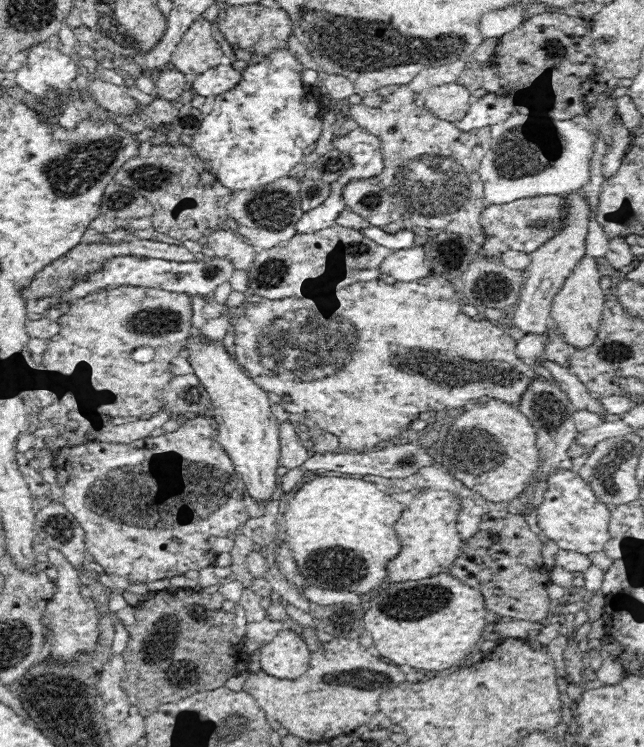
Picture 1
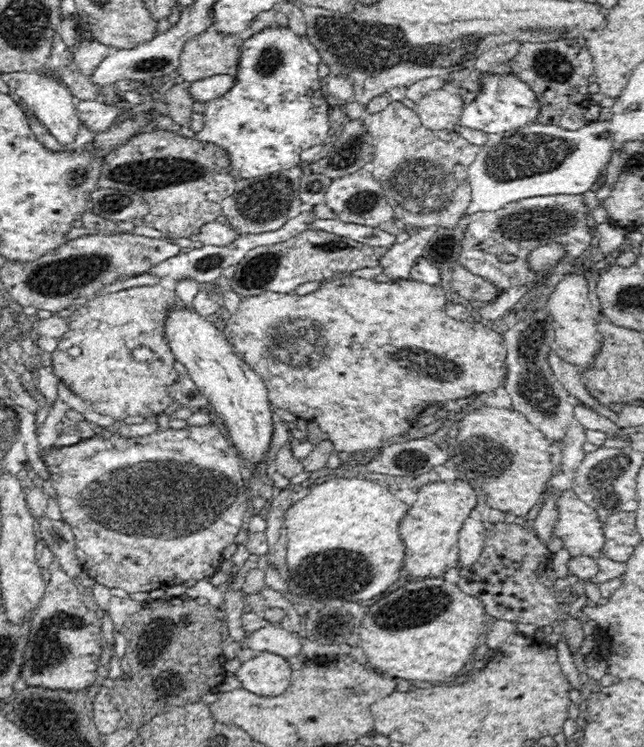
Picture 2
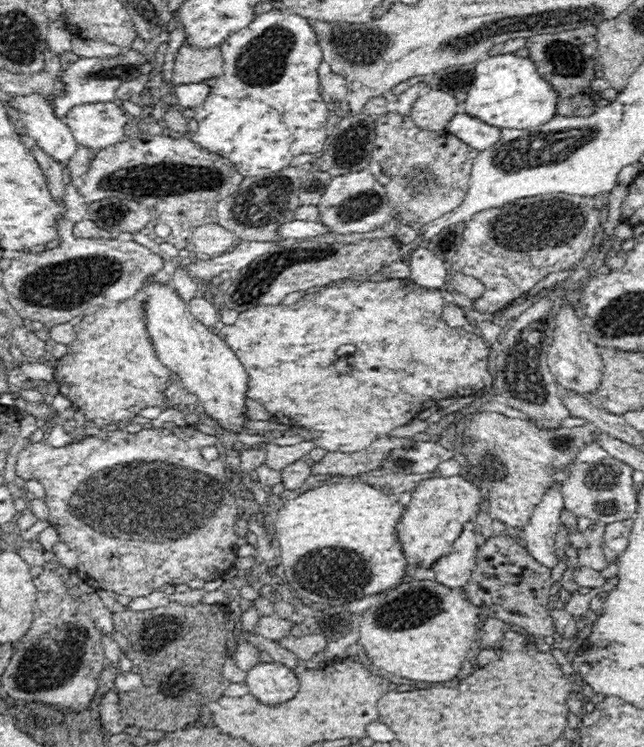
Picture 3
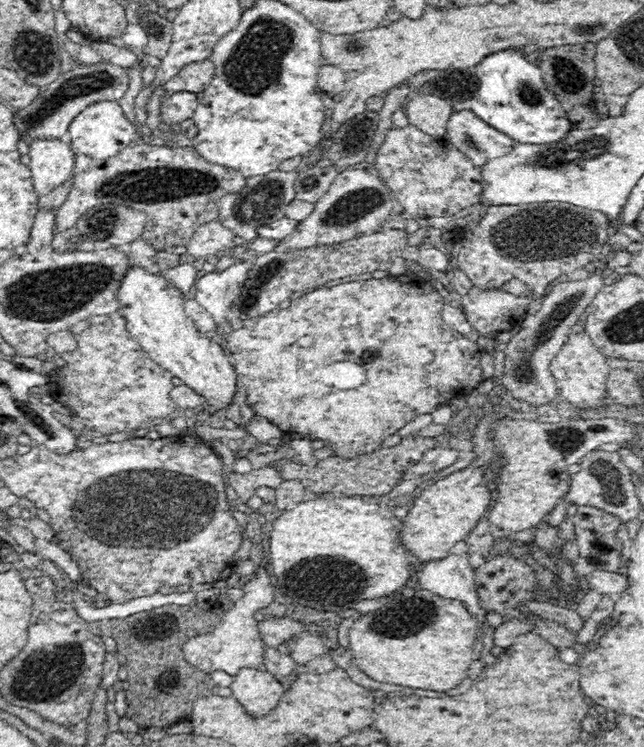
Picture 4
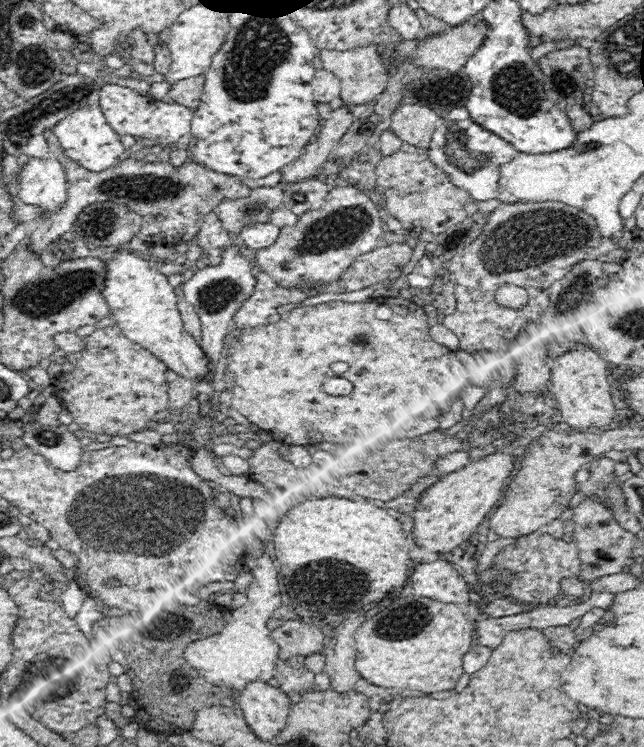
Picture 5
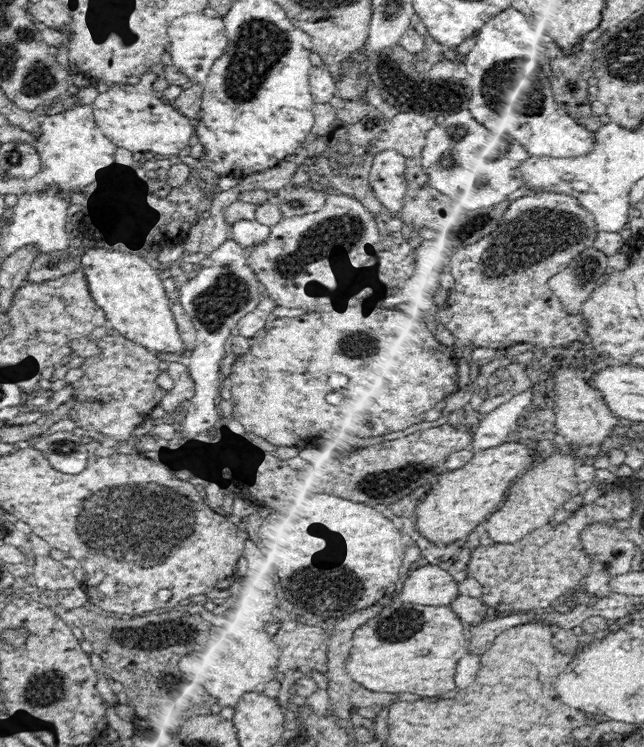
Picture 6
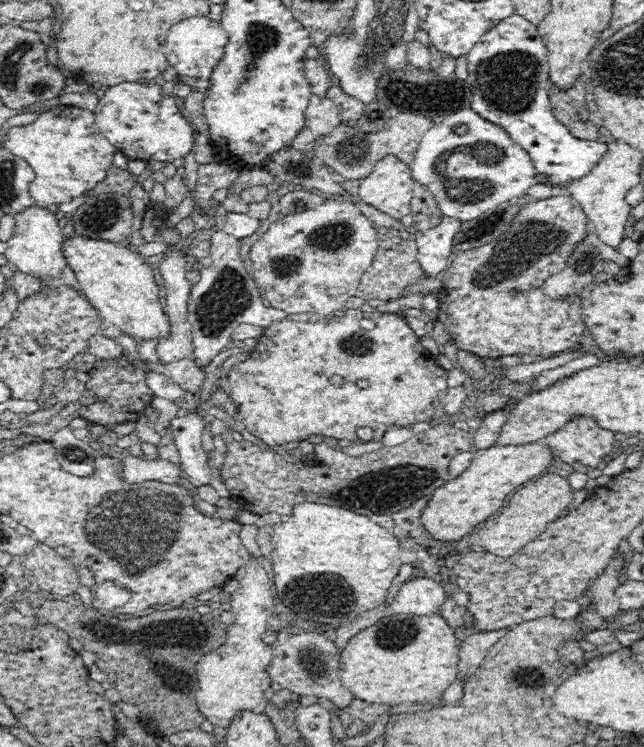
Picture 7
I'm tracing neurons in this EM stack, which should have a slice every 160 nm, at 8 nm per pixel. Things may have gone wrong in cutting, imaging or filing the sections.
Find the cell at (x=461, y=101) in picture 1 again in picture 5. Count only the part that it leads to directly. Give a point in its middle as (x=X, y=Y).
(x=414, y=125)

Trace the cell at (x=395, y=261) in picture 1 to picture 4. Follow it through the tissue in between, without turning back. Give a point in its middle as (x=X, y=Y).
(x=595, y=168)

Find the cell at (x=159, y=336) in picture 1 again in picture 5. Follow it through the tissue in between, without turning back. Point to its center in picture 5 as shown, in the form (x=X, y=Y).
(x=117, y=387)

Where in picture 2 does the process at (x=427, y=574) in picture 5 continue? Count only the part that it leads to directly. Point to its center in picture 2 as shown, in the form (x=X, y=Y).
(x=471, y=542)

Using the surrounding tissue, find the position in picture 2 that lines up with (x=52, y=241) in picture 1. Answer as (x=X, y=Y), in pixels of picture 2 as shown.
(x=55, y=238)

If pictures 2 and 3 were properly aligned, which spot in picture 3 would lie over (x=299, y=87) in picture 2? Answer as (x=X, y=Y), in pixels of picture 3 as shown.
(x=295, y=84)

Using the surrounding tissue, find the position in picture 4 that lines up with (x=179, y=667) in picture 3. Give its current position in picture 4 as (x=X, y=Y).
(x=172, y=662)

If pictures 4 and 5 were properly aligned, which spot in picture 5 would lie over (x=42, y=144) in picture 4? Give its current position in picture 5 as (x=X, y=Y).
(x=38, y=144)

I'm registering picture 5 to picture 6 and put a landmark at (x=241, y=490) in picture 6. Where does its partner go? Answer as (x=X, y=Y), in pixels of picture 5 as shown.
(x=240, y=488)

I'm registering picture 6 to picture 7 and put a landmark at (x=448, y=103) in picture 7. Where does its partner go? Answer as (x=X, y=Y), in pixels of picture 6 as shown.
(x=446, y=107)

